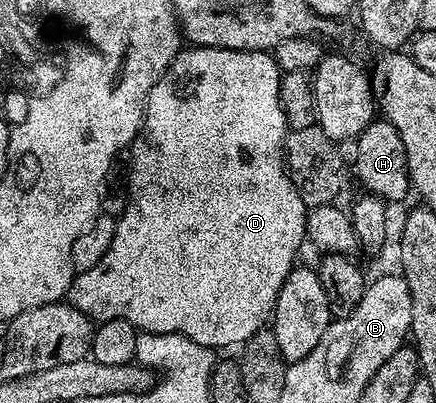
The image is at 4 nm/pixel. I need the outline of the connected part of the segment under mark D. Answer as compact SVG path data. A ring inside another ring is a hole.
M188 47L177 53L172 66L154 83L148 93L148 104L143 128L130 146L132 162L126 165L128 202L116 222L114 243L106 255L90 271L76 273L66 294L67 304L82 311L93 322L126 319L144 335L179 335L205 345L208 349L223 351L227 345L243 346L259 329L265 328L273 316L273 309L287 275L297 264L296 252L306 241L308 213L302 203L284 156L284 142L290 132L284 108L280 102L282 74L275 56L268 51L243 53L240 49L205 49Z

